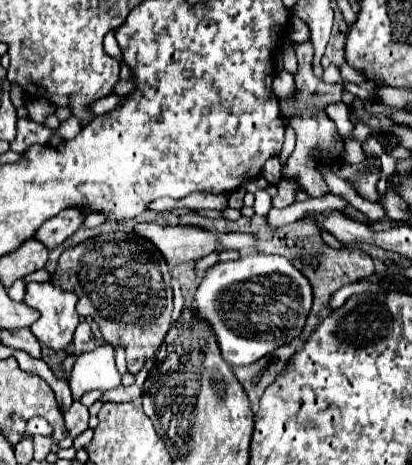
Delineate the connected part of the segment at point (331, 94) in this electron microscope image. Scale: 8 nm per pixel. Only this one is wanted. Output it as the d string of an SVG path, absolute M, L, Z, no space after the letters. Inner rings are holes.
M311 41L297 43L297 59L299 59L299 69L295 73L295 83L297 83L297 103L301 107L317 107L323 109L329 101L339 101L343 87L341 85L329 85L313 75L313 69L309 67L309 49L313 49Z

